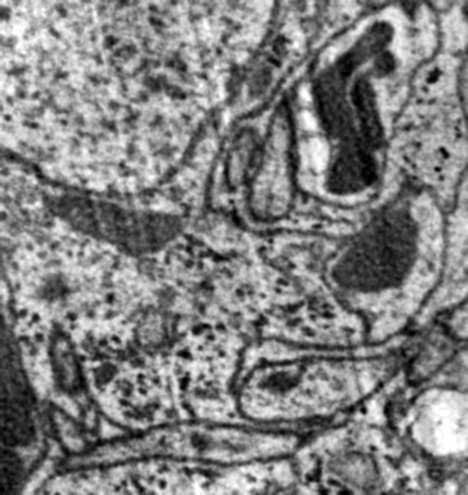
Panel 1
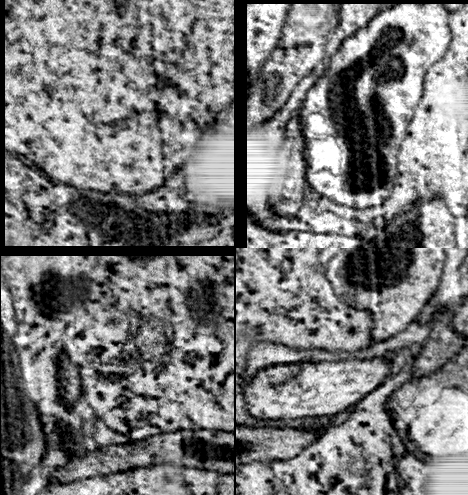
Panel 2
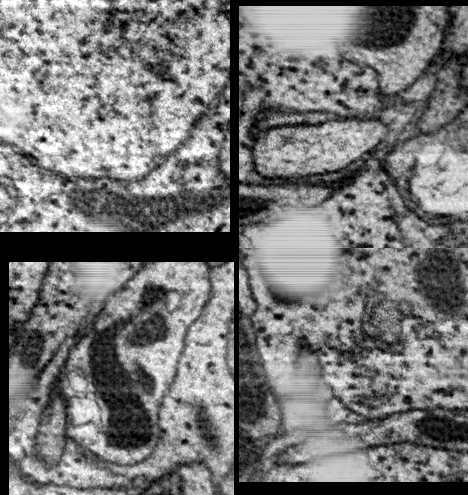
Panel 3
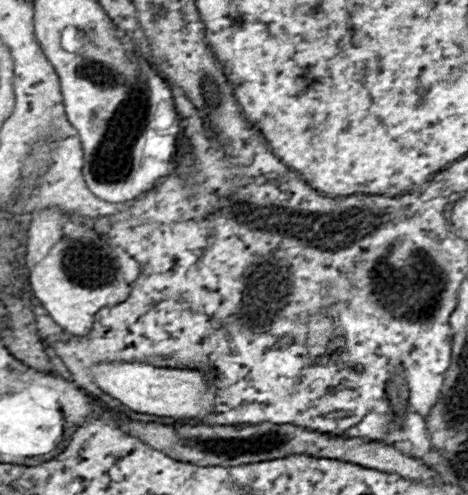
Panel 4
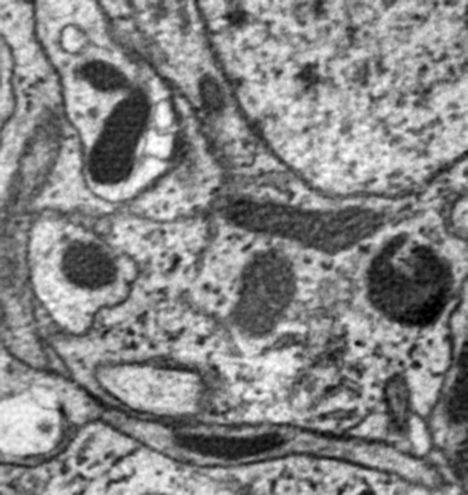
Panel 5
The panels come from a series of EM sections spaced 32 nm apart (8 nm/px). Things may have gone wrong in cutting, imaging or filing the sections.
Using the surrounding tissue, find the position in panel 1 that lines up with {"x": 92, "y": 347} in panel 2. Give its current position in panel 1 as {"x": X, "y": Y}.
{"x": 91, "y": 339}

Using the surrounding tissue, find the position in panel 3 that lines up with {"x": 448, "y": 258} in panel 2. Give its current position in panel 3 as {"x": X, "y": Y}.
{"x": 451, "y": 17}

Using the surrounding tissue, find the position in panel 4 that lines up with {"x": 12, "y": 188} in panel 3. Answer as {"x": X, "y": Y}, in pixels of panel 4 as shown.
{"x": 451, "y": 204}

